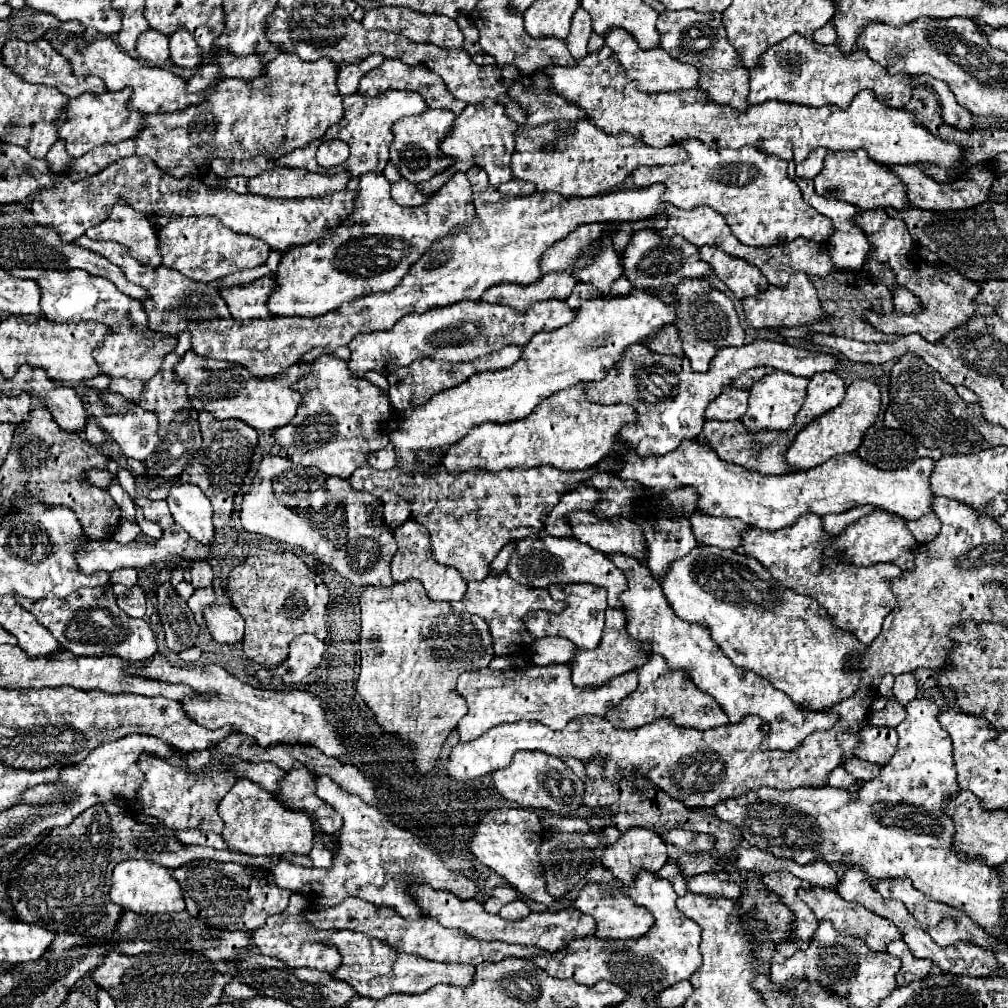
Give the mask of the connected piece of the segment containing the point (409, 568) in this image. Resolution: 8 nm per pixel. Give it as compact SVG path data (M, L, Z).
M408 519L398 529L394 529L394 537L398 543L398 551L392 559L392 579L396 583L418 579L422 581L428 597L440 599L440 601L462 601L468 583L462 575L458 575L456 569L450 569L448 565L438 565L438 561L434 561L434 555L430 549L430 535L428 535L428 529L424 529L424 525L420 525L414 519Z

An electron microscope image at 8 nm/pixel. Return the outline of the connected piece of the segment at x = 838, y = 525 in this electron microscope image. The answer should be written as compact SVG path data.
M862 505L862 507L854 507L854 509L848 509L846 513L836 513L836 515L828 515L826 519L822 519L824 527L828 529L828 533L832 535L840 535L848 525L852 525L854 521L858 521L860 517L868 515L870 511L874 511L872 505Z

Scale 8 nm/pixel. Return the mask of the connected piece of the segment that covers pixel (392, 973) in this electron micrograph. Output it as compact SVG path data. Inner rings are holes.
M336 931L328 941L328 945L336 945L342 955L340 969L332 975L336 979L346 981L352 989L356 989L362 997L382 999L392 993L424 993L434 985L458 985L466 987L474 981L472 965L452 965L452 963L434 963L416 955L406 955L390 949L382 941L374 937L366 937L354 931Z

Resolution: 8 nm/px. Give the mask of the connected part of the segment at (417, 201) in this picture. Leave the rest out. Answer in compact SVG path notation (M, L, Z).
M402 179L402 181L392 183L392 199L394 199L398 205L414 207L414 205L422 205L422 203L426 201L426 195L420 193L414 183Z

